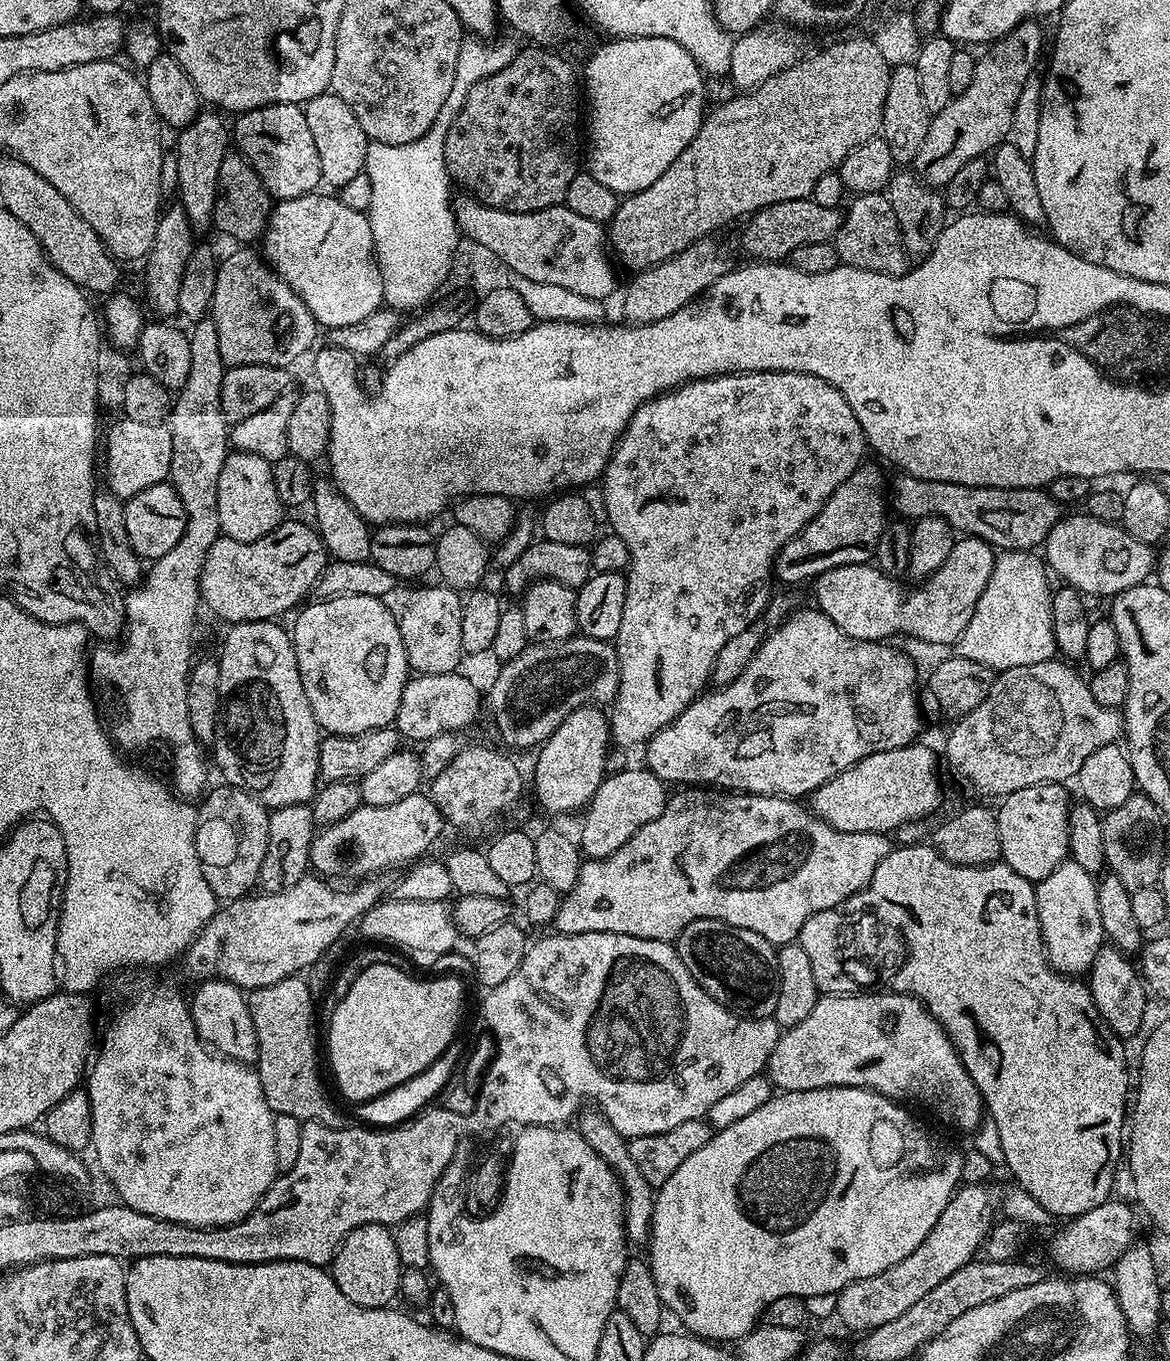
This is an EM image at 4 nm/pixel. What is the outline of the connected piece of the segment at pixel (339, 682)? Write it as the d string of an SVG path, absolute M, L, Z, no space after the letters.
M342 596L317 599L315 603L295 613L296 625L291 625L290 635L296 647L302 686L317 724L325 733L334 736L361 736L375 728L389 727L396 719L402 690L410 679L397 613L391 612L378 597Z

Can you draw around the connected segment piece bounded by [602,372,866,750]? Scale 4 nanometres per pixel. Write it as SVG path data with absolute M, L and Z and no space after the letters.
M734 372L726 376L706 376L702 380L690 380L670 392L661 392L640 405L616 443L602 477L607 523L612 526L611 531L615 536L626 542L629 559L626 569L626 606L622 606L622 626L618 626L614 641L620 667L620 685L610 705L610 736L615 743L616 740L620 743L617 745L621 749L632 750L635 744L647 745L653 736L657 736L667 724L676 721L676 716L689 708L692 701L705 691L722 646L726 646L734 634L742 634L746 626L764 616L764 608L774 595L768 579L773 579L776 556L782 546L797 536L815 518L818 510L826 506L830 494L834 494L834 490L838 490L838 486L842 486L842 482L846 482L846 478L850 478L850 474L854 474L854 470L865 463L864 452L864 431L858 418L854 418L854 410L850 410L850 402L846 402L843 394L830 386L830 382L809 372Z

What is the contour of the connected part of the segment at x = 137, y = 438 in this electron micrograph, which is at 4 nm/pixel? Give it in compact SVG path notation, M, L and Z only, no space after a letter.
M120 418L108 432L108 445L102 448L102 476L108 479L106 488L117 499L127 502L134 494L142 494L142 490L150 486L165 483L172 475L173 454L172 430L167 423L147 424Z

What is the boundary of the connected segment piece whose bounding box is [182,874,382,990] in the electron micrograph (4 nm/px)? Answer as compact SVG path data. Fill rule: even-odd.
M309 874L301 878L298 882L294 882L294 886L290 886L290 890L285 892L269 892L267 894L249 894L242 900L234 900L225 903L223 906L217 907L216 912L210 918L210 922L206 922L206 926L200 933L194 938L192 945L188 947L188 951L184 953L182 957L182 963L184 968L192 976L197 976L197 981L203 982L211 980L213 978L218 980L225 980L230 982L234 986L243 988L245 990L251 990L254 988L261 988L262 986L274 986L274 982L282 982L288 976L294 976L303 973L305 970L311 969L314 962L325 959L329 955L328 951L332 948L332 943L347 930L348 927L355 925L359 921L361 916L366 914L366 910L370 910L376 904L380 903L382 899L382 893L380 893L379 879L376 878L365 878L352 888L349 892L343 892L343 887L333 886L327 879L321 878L316 874Z

